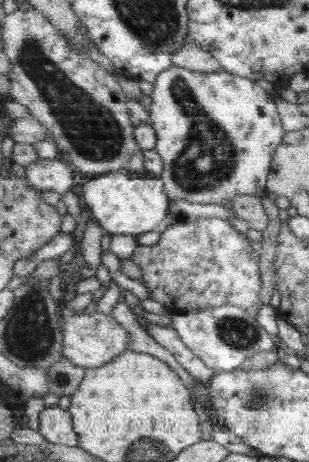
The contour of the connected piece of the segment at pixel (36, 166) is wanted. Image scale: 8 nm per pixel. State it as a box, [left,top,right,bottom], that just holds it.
[26,158,73,195]

